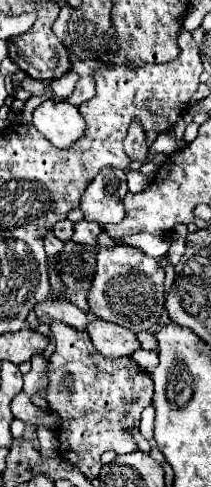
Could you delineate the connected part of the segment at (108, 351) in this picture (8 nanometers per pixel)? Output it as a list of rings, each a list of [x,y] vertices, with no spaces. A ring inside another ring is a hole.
[[[92,318],[86,330],[90,334],[92,344],[104,358],[114,360],[120,356],[132,356],[140,348],[136,334],[116,324],[104,324],[104,320]]]

